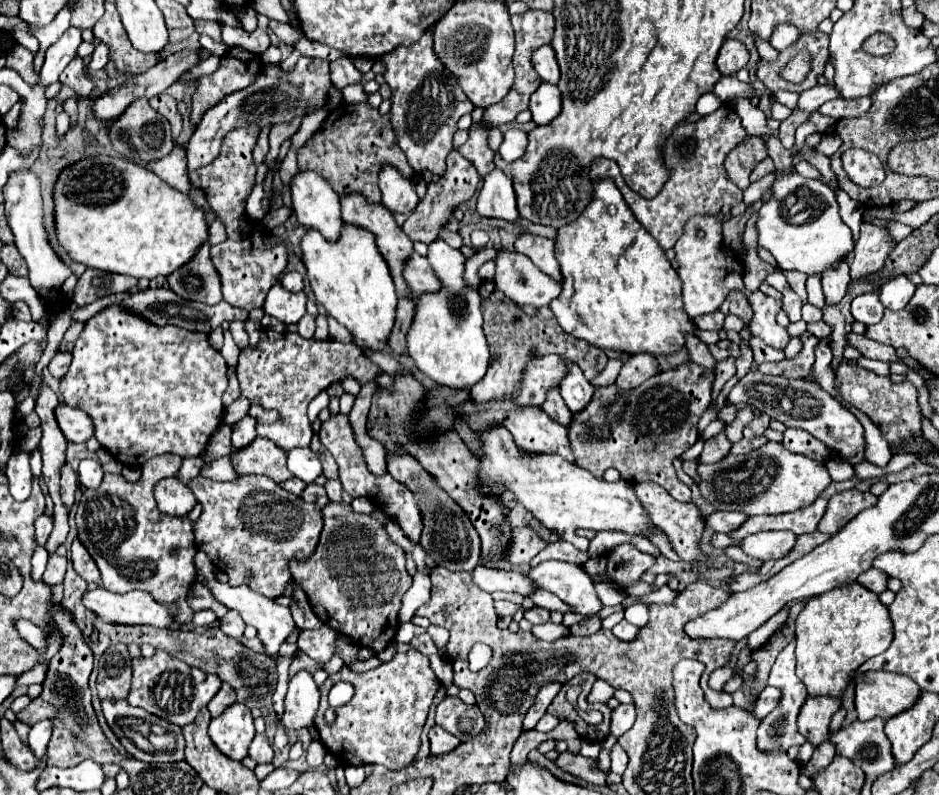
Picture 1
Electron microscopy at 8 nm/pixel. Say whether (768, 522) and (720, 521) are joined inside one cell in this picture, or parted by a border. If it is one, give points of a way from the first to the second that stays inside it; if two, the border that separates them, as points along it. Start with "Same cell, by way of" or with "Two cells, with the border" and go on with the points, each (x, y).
Two cells, with the border (728, 535), (730, 532), (737, 530), (738, 526), (742, 525), (742, 522), (746, 521), (747, 515)

